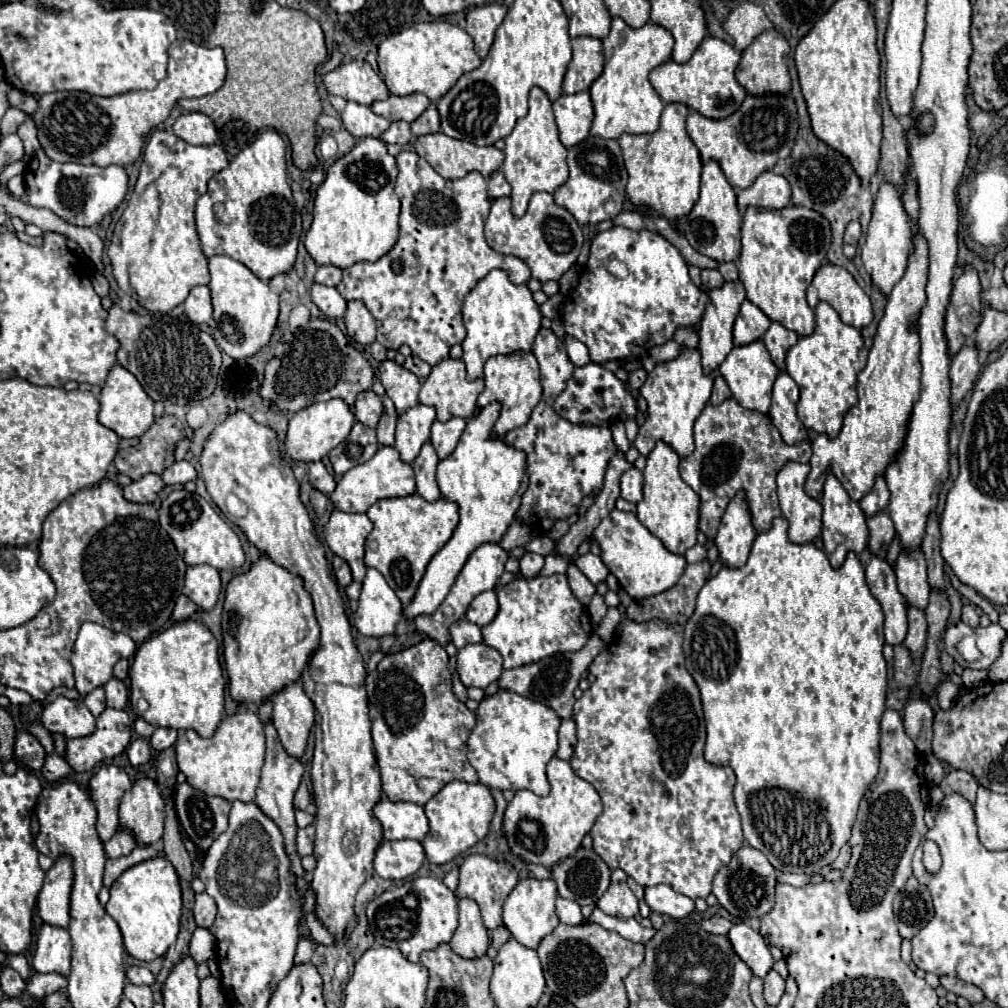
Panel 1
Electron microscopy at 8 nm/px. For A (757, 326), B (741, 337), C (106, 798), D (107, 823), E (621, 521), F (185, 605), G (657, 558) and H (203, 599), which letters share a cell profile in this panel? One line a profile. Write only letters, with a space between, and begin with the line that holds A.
A B
C D
E G
F
H

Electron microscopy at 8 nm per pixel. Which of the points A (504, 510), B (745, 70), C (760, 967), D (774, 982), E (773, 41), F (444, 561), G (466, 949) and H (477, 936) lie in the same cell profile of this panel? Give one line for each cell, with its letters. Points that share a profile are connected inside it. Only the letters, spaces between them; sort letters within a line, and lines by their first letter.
A F
B E
C
D
G H

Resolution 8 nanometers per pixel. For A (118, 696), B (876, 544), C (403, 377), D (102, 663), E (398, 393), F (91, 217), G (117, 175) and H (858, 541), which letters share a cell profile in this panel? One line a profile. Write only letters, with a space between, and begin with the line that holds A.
A
B
C E
D
F G
H

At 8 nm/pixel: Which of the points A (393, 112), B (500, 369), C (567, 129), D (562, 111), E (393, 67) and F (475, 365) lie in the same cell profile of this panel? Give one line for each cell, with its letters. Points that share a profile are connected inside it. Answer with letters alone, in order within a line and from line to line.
A
B
C D
E
F

